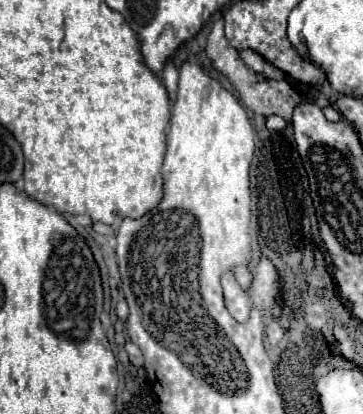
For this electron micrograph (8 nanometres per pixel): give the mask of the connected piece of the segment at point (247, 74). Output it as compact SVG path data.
M223 18L215 20L213 30L211 30L209 38L207 38L207 56L213 60L213 66L233 82L233 86L235 86L235 90L239 92L243 104L245 104L249 110L257 112L257 114L263 114L263 116L277 114L277 116L281 116L283 120L291 122L293 110L295 110L299 104L305 102L285 80L281 80L281 82L269 80L269 78L265 78L263 74L253 72L253 70L241 60L239 50L235 50L235 48L227 42L227 38L225 38L225 32L223 32Z

